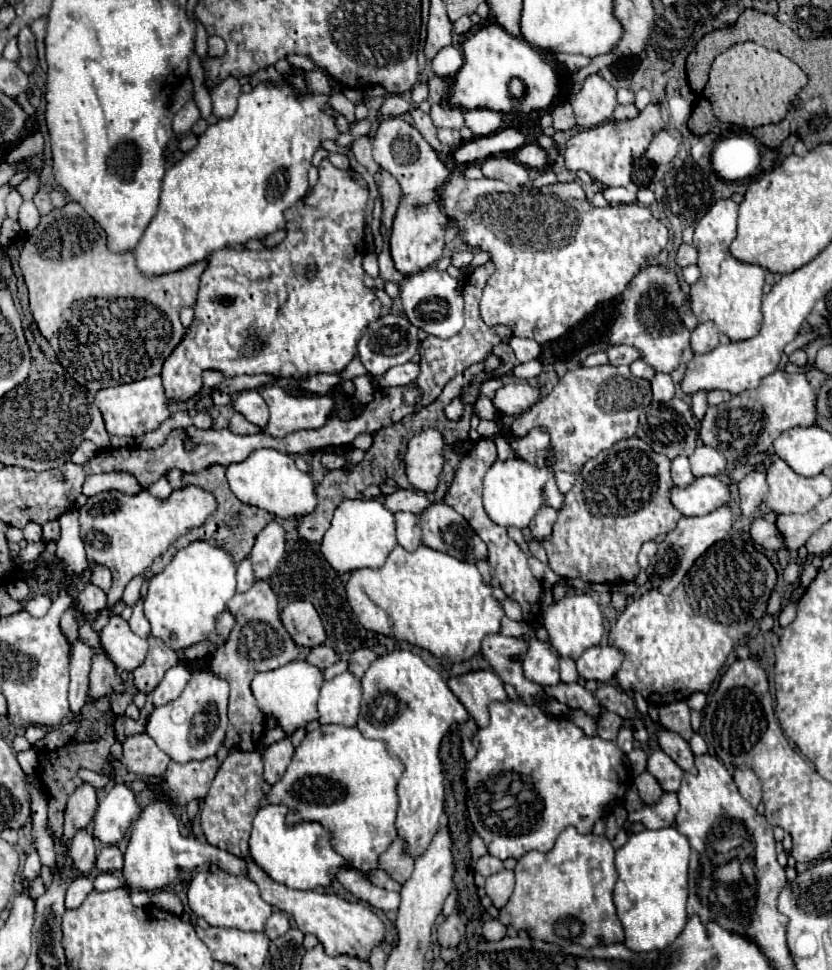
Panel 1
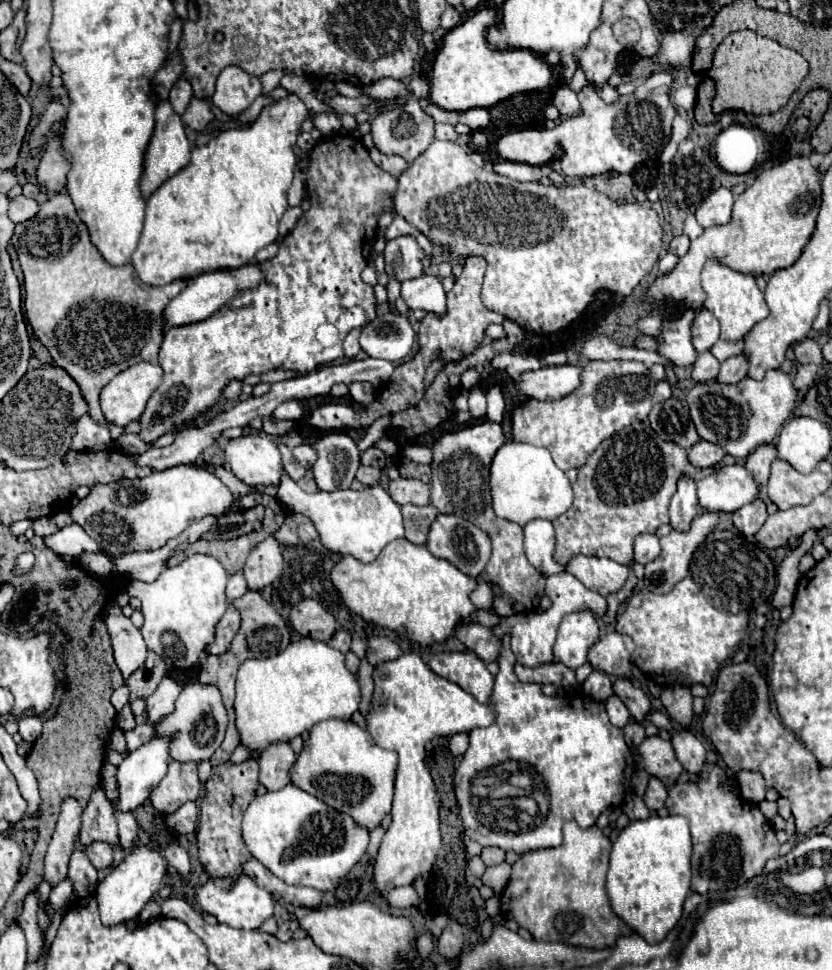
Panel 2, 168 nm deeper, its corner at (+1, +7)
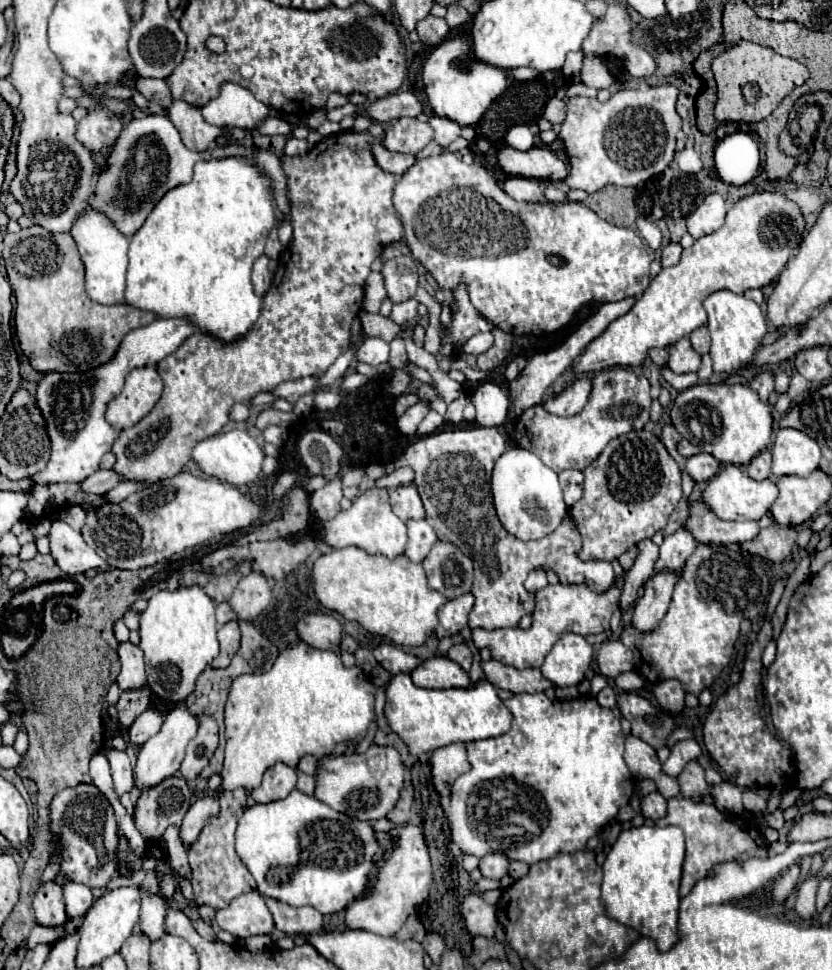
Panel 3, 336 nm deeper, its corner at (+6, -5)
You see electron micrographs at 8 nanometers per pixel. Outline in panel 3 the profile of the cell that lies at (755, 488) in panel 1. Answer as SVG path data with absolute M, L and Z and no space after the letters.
M764 450L764 452L760 452L760 454L746 466L746 472L748 472L748 476L754 478L754 480L774 478L772 472L770 472L770 466L772 466L772 454L770 454L770 450Z

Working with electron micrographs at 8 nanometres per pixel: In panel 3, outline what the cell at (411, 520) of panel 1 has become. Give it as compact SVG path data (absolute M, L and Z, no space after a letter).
M408 520L406 526L408 526L408 546L404 554L412 562L420 564L428 556L434 542L438 542L438 536L426 520Z

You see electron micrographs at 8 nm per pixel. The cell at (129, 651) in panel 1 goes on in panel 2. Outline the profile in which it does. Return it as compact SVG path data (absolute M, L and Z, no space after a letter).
M111 600L105 606L105 624L107 624L109 636L111 636L115 662L119 666L123 678L127 678L147 658L147 646L141 636L141 630L135 628L127 616L123 616L121 606L115 600Z

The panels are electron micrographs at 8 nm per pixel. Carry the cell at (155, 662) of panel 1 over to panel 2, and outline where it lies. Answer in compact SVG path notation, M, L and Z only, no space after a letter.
M149 652L145 664L127 678L127 686L131 690L131 702L135 698L151 696L165 674L167 674L165 660L161 660L161 656L157 656L155 652Z

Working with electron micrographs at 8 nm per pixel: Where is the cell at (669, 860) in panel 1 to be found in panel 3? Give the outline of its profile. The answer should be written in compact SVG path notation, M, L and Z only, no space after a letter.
M638 826L622 830L602 866L602 902L612 920L658 940L660 952L678 944L680 876L684 832L678 826Z

